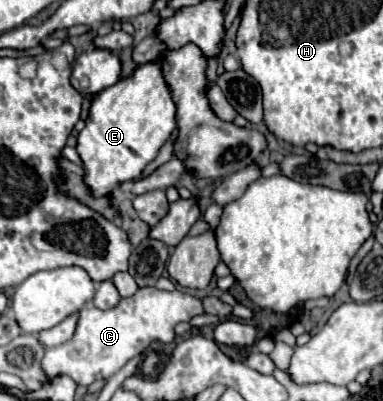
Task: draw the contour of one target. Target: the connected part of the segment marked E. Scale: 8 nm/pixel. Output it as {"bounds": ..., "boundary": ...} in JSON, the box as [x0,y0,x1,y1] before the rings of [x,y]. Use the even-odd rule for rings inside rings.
{"bounds":[76,63,176,197],"boundary":[[[154,63],[140,65],[132,77],[126,77],[96,95],[86,127],[80,131],[76,143],[84,169],[82,181],[92,197],[110,197],[122,183],[136,179],[158,155],[174,129],[176,107],[166,89],[162,71]]]}

